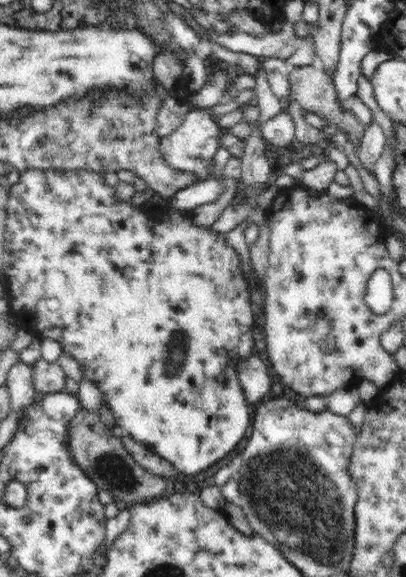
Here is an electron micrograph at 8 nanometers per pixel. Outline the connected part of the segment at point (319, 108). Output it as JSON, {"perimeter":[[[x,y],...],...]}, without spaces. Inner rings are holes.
{"perimeter":[[[306,65],[293,68],[288,81],[290,82],[291,95],[299,102],[303,110],[317,114],[329,126],[337,126],[337,130],[345,131],[349,135],[349,139],[353,141],[353,148],[356,150],[366,126],[351,111],[343,109],[342,103],[338,102],[332,77],[325,71],[319,71],[313,66]]]}

